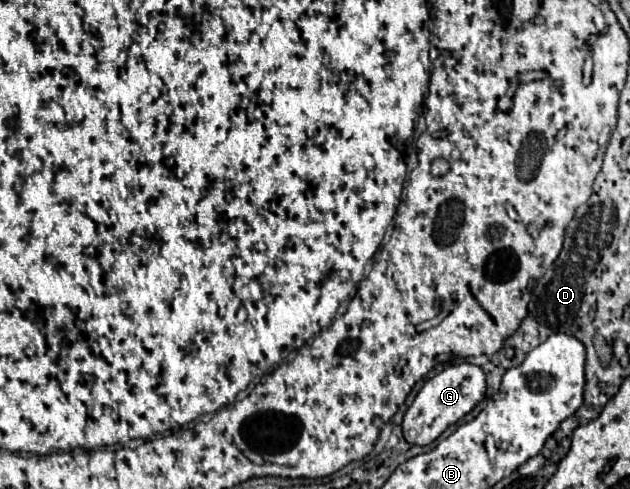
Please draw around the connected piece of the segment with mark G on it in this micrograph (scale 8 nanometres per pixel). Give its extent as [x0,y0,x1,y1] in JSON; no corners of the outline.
[403,364,485,446]

